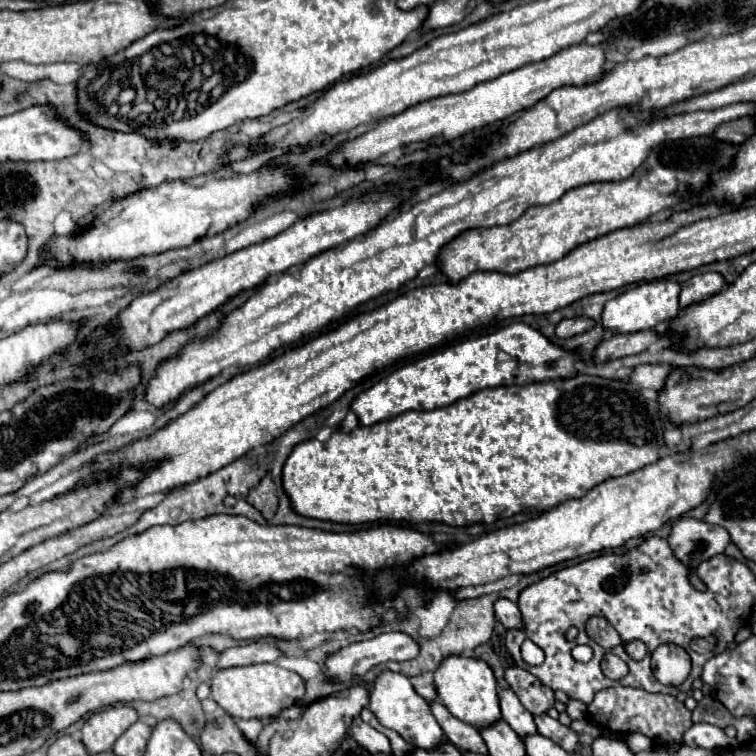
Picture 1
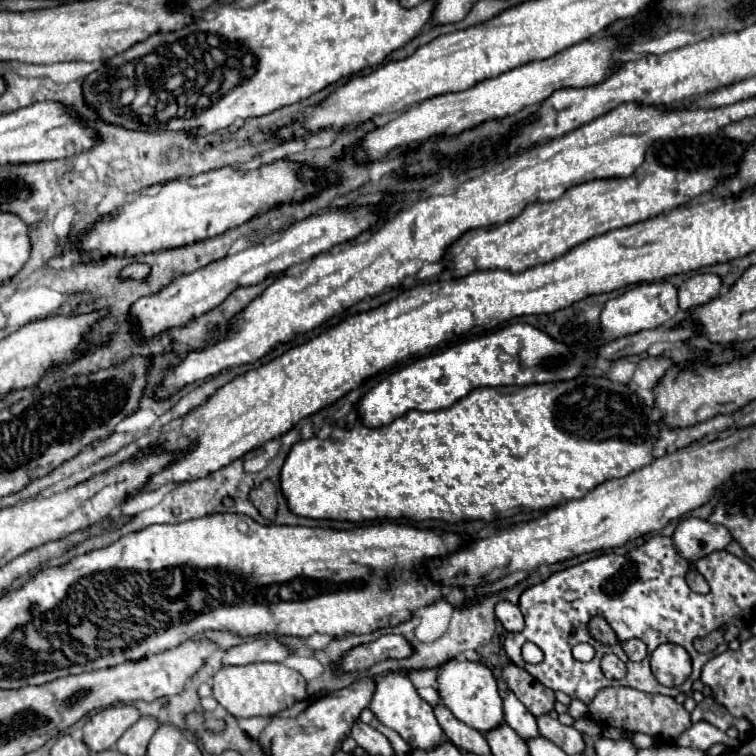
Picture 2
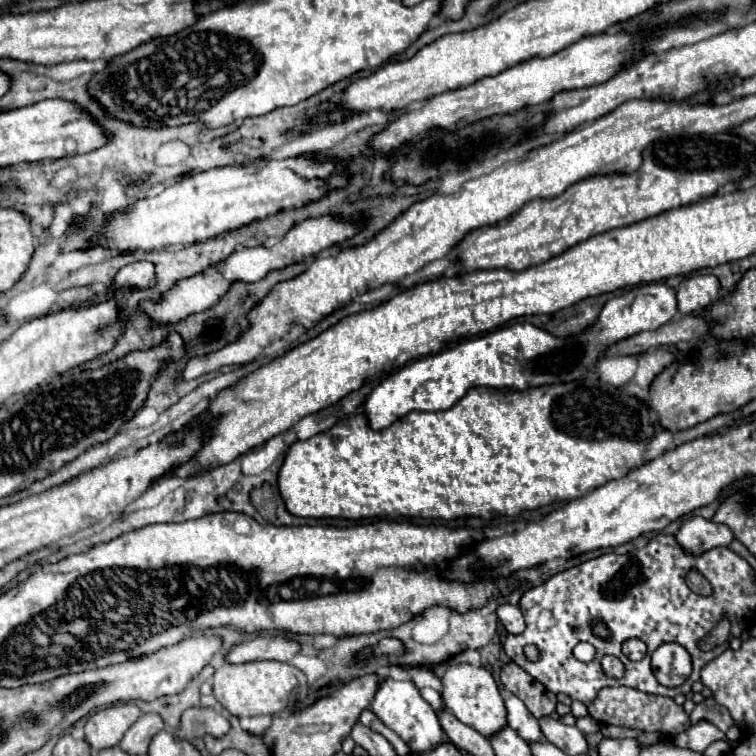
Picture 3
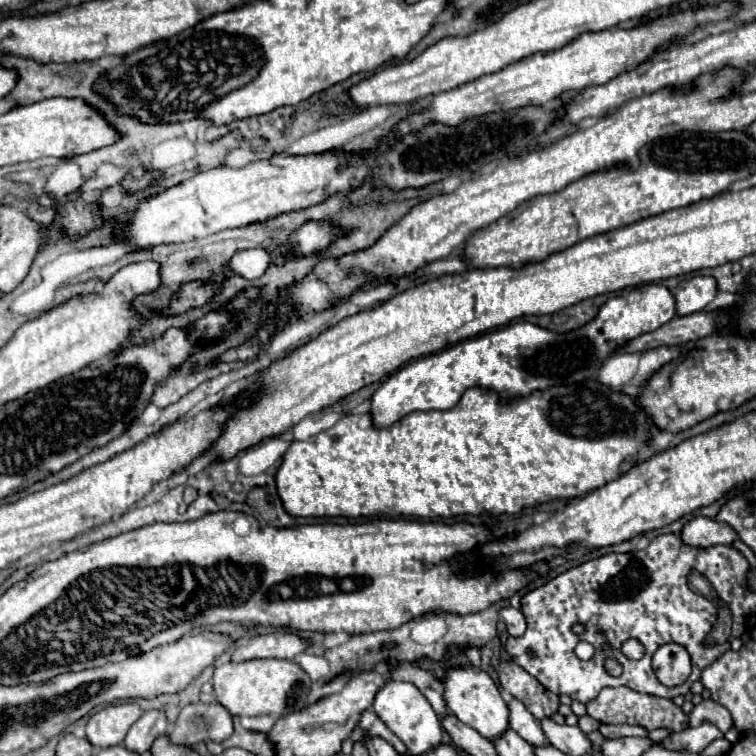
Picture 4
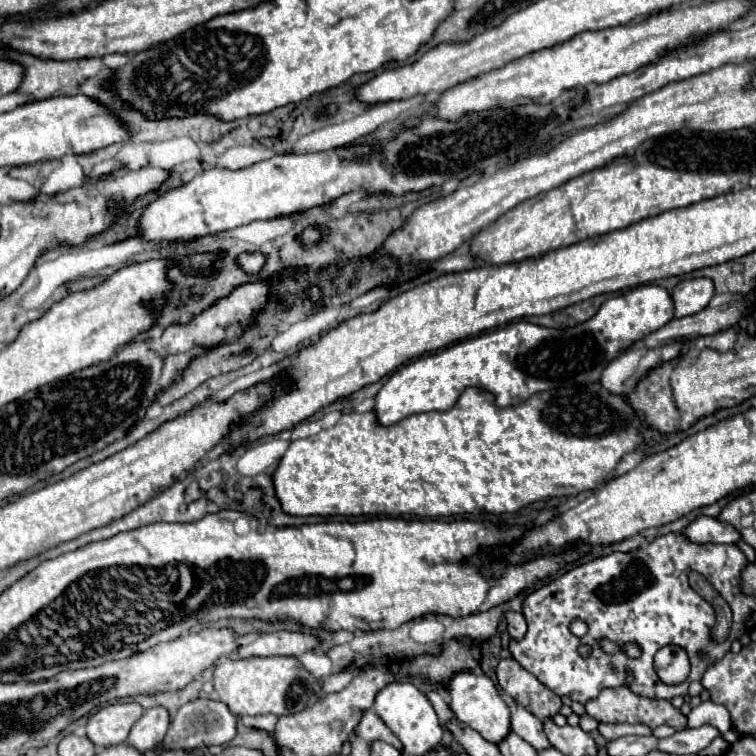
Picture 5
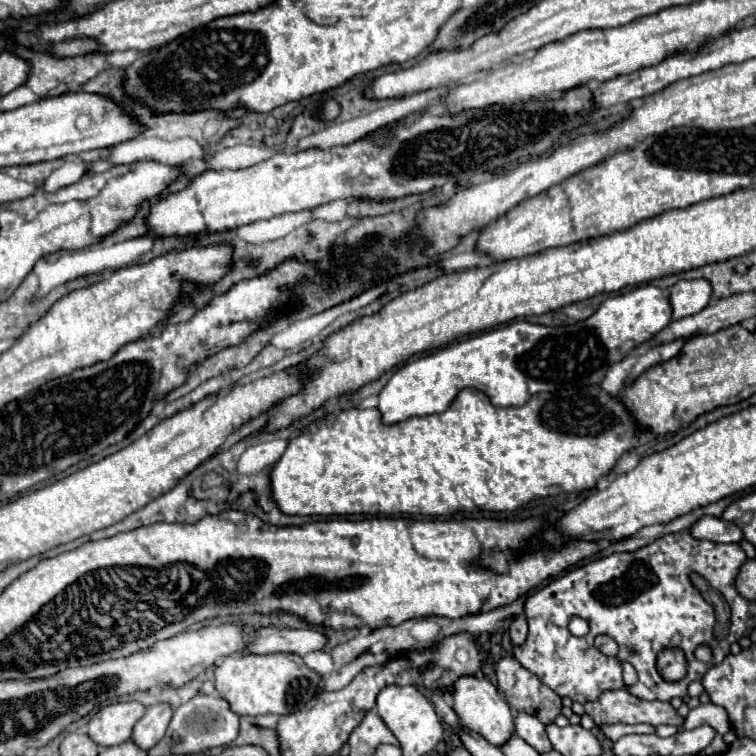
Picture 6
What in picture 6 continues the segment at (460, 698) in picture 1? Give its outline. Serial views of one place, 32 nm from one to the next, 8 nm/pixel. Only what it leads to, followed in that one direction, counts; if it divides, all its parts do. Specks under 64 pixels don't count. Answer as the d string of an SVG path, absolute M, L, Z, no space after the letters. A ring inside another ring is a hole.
M460 676L454 684L452 690L452 700L454 700L454 712L458 714L460 722L478 732L482 738L486 738L490 744L494 746L502 746L512 734L514 734L514 718L510 712L510 706L506 704L506 700L498 694L498 690L494 688L494 684L480 676Z

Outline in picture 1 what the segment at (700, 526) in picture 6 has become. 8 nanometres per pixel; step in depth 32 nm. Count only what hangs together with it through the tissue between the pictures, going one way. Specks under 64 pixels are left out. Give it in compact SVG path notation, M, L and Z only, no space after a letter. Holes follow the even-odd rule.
M678 518L672 522L672 530L666 540L676 560L690 570L694 570L700 562L722 554L730 544L730 536L722 526L706 524L694 518Z

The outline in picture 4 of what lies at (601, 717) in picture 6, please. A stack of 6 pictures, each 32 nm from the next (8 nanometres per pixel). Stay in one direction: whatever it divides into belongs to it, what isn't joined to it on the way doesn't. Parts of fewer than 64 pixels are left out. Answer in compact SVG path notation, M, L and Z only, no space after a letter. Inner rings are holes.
M626 686L604 688L592 702L586 704L586 708L588 708L588 714L602 724L632 724L632 726L642 726L648 732L656 728L668 728L672 732L680 732L688 728L688 716L672 700L648 696Z

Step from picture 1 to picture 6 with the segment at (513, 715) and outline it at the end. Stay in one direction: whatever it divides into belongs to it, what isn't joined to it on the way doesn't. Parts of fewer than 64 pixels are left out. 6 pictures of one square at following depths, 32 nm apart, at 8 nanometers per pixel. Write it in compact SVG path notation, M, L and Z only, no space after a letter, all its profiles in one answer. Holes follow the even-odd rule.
M514 710L514 730L522 740L526 740L540 754L552 750L552 744L546 736L546 728L536 716L532 716L528 712L522 712L522 710L520 712Z

